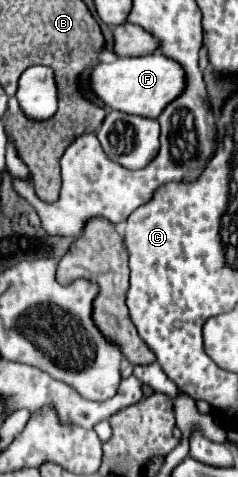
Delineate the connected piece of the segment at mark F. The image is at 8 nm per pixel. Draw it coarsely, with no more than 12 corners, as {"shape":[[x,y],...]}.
{"shape":[[160,51],[92,71],[92,91],[122,113],[158,119],[184,91]]}

